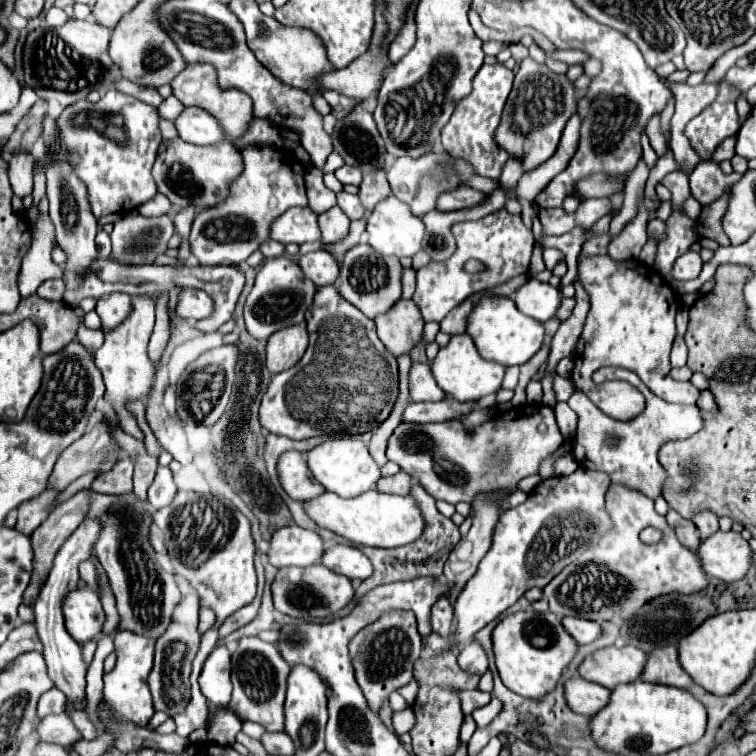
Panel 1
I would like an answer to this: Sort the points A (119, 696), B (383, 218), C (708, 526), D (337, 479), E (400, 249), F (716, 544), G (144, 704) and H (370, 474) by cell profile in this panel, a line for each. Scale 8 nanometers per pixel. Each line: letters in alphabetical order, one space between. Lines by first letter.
A G
B E
C
D H
F

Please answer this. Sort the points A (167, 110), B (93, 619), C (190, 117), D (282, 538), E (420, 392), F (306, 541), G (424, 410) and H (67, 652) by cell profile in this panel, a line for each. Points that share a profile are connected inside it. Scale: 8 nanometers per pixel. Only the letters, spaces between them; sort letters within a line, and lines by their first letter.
A
B
C
D F
E
G
H

